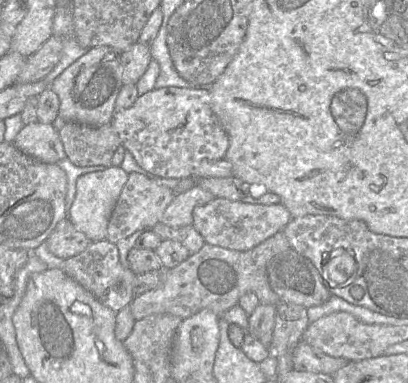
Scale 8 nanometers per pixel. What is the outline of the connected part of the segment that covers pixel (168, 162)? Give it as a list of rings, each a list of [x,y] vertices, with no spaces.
[[[165,87],[140,95],[127,109],[116,110],[110,122],[121,146],[131,153],[136,163],[155,177],[183,179],[193,176],[193,170],[202,162],[224,159],[229,138],[211,108],[210,91],[197,88]]]

